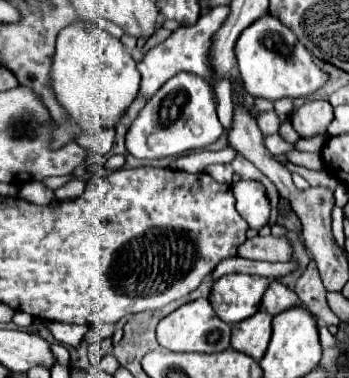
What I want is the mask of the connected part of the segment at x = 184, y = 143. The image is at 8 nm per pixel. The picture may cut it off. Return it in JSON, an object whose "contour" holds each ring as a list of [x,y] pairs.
{"contour":[[[177,74],[159,92],[147,100],[131,124],[125,146],[135,158],[165,158],[177,156],[189,150],[200,149],[215,142],[223,134],[223,126],[215,110],[215,92],[205,78],[197,74]]]}

